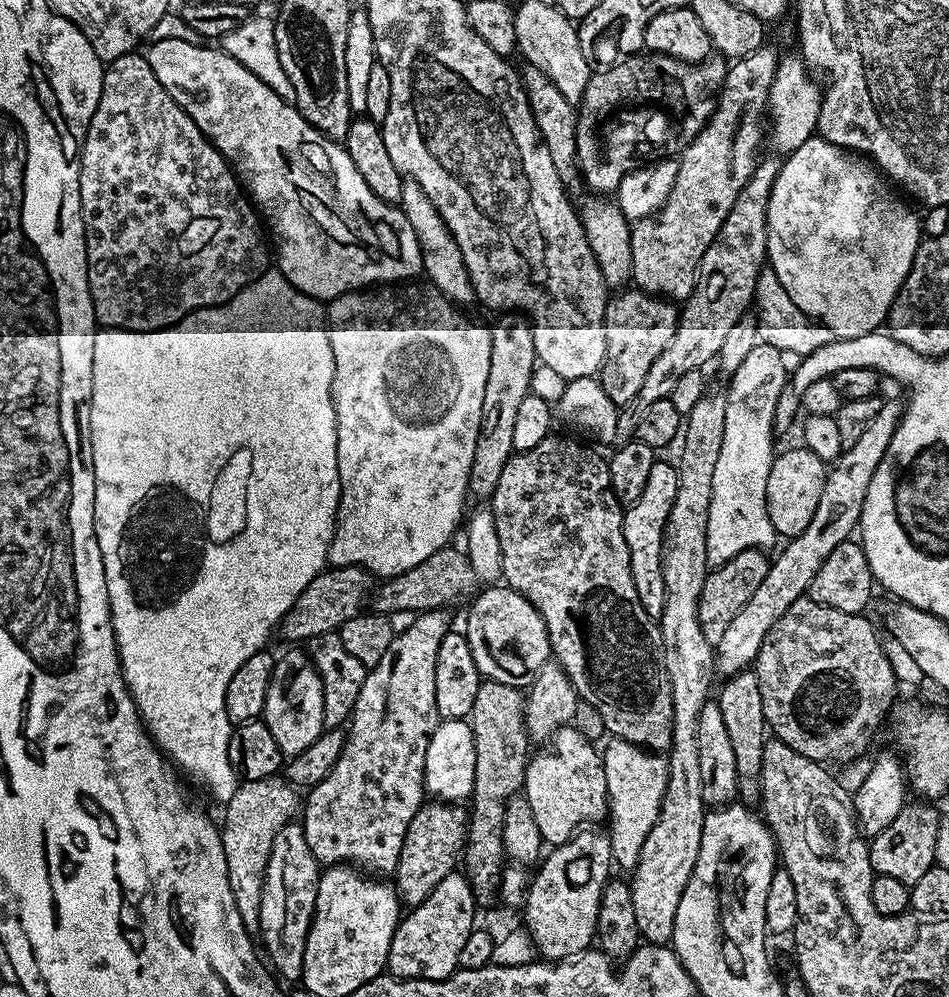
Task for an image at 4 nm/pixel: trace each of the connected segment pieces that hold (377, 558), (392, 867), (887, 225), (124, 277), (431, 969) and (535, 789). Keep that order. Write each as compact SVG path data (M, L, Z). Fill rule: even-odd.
M397 282L391 286L369 286L363 290L355 292L347 292L345 296L340 296L331 301L326 308L326 327L328 337L330 338L330 350L334 350L334 382L332 383L332 401L334 402L334 414L336 415L336 429L338 430L338 478L340 479L340 505L338 506L338 514L336 515L336 529L334 530L334 538L330 542L330 550L328 551L328 564L333 568L364 568L367 572L371 572L373 577L387 578L389 576L397 576L398 574L406 574L406 570L414 570L414 566L418 566L418 562L426 562L426 558L430 558L430 554L434 554L438 550L449 547L452 535L456 532L456 527L461 527L464 512L464 495L469 495L468 479L470 478L470 466L474 466L474 446L478 446L478 430L482 422L482 397L486 395L486 378L490 374L490 346L492 345L492 329L486 323L475 324L472 320L467 320L463 316L463 311L458 310L457 305L445 298L438 289L433 288L427 282Z
M444 610L419 613L413 624L393 635L378 666L368 669L366 682L362 682L362 694L358 694L358 702L346 728L347 740L341 756L326 778L307 789L302 804L306 846L310 846L317 864L331 866L351 862L372 874L395 873L410 818L418 814L426 800L426 746L430 746L432 732L441 721L438 702L434 702L434 666L438 666L438 646L442 646L442 638L450 631L448 614Z
M813 134L809 140L802 142L798 150L787 153L783 157L783 164L774 179L773 189L770 190L769 206L766 210L766 230L768 231L767 263L779 282L785 287L790 298L812 318L812 320L828 327L833 337L841 340L858 338L867 332L877 331L887 321L888 311L892 308L894 298L914 262L914 254L918 250L922 239L922 220L915 216L898 197L893 185L889 183L883 172L876 167L869 157L859 152L849 152L846 148L839 148L823 140L820 135Z
M135 51L119 56L117 60L111 61L104 70L104 85L102 86L102 94L98 98L98 106L94 110L94 118L90 118L90 126L88 132L84 135L84 143L80 149L80 212L84 216L84 237L87 246L87 280L90 286L90 294L92 295L92 305L95 310L96 320L109 328L121 328L123 324L136 324L136 320L152 320L152 324L157 324L160 328L168 328L171 324L178 323L179 320L189 316L192 312L196 312L200 308L212 308L215 304L225 304L234 294L238 294L241 290L256 279L261 272L265 271L267 262L270 260L270 252L260 245L260 228L262 232L262 224L258 219L258 212L250 203L249 197L242 191L242 185L236 179L236 173L232 171L223 154L215 148L215 146L206 139L198 130L198 126L190 119L182 110L182 106L178 106L178 102L174 102L174 98L170 98L170 94L166 94L166 90L162 86L162 82L158 82L158 78L154 78L154 70L150 70L150 62L147 55L137 54Z
M457 870L446 874L438 886L412 912L401 919L390 942L387 971L401 980L445 980L460 968L458 954L474 931L478 905L467 875Z
M565 726L556 731L550 747L549 752L540 752L537 756L535 753L529 759L522 794L530 802L545 845L555 846L572 839L581 826L595 825L592 823L603 816L605 819L609 815L609 798L604 758L593 741Z

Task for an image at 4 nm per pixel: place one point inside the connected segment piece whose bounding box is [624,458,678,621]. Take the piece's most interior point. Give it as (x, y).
(644, 521)

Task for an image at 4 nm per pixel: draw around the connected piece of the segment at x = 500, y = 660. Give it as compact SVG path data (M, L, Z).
M507 586L485 588L488 589L479 591L467 605L468 621L462 625L463 634L470 642L470 654L474 654L474 666L478 666L484 680L527 689L552 656L546 622L521 592Z

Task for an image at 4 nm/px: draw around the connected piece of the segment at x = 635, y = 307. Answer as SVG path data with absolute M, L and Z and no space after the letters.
M620 290L609 299L604 311L604 329L606 330L606 354L604 365L600 367L598 379L606 398L618 406L633 400L649 373L654 360L666 350L674 338L680 313L671 300L652 296L639 290Z

